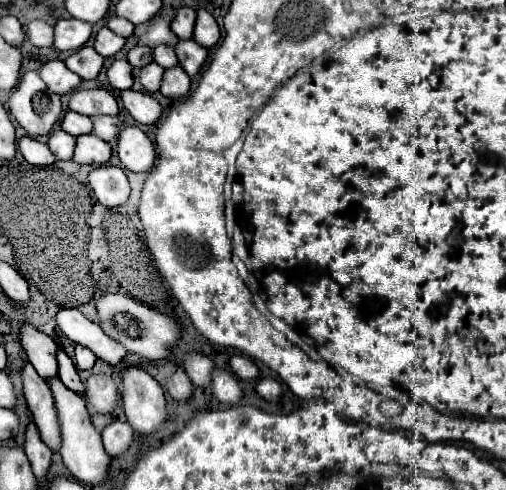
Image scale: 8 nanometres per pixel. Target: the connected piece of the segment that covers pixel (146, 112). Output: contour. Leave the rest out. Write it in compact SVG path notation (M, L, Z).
M123 90L121 92L123 106L139 124L155 124L161 118L161 104L147 92Z

